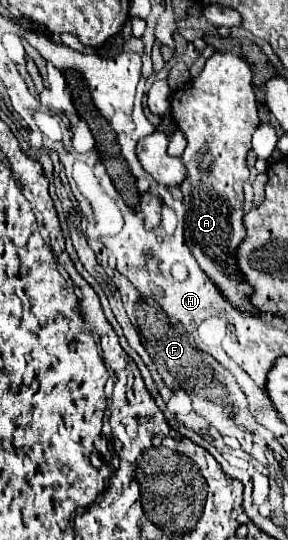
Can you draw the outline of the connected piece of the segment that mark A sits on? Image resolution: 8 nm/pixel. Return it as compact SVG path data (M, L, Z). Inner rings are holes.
M213 53L199 77L173 93L171 113L187 139L187 147L181 155L189 169L189 177L181 185L187 209L185 243L199 267L235 309L247 315L259 315L261 311L249 299L253 287L237 267L237 247L245 239L243 183L249 179L245 159L251 149L253 129L261 123L257 117L251 67L245 59L231 53Z

